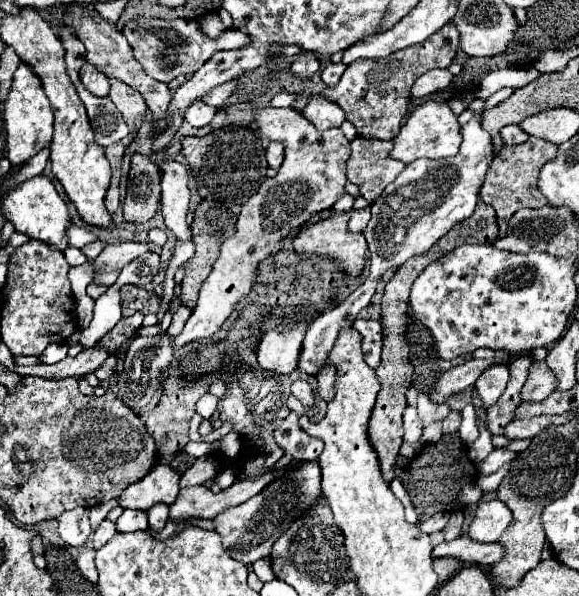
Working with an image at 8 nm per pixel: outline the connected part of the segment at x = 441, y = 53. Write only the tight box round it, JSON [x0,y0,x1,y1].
[322,24,458,140]

